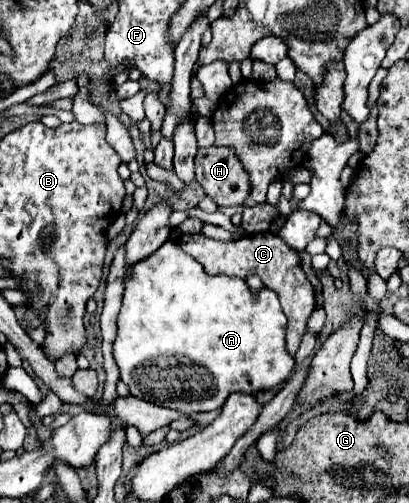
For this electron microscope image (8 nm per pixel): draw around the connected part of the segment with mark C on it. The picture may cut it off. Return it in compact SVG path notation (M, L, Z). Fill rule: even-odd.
M267 231L267 233L253 233L253 235L245 235L239 241L219 241L207 235L179 235L175 239L175 243L193 259L197 259L203 269L209 275L235 275L245 279L247 275L259 275L263 285L273 289L279 295L283 313L289 321L287 325L287 351L291 355L297 353L299 343L301 343L301 335L307 329L307 321L311 317L311 313L315 311L315 289L309 283L303 267L301 267L301 257L297 251L293 251L281 237L277 237L275 233Z

